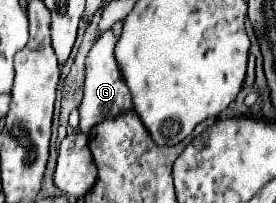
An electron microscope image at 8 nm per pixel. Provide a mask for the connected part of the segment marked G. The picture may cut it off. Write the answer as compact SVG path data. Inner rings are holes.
M106 30L104 34L98 36L94 46L88 52L86 58L86 82L84 82L84 98L80 104L80 132L88 134L88 130L102 120L108 120L112 116L122 114L124 110L132 108L132 98L130 90L126 86L126 80L118 68L118 62L114 58L114 46L116 46L116 36L112 30Z

